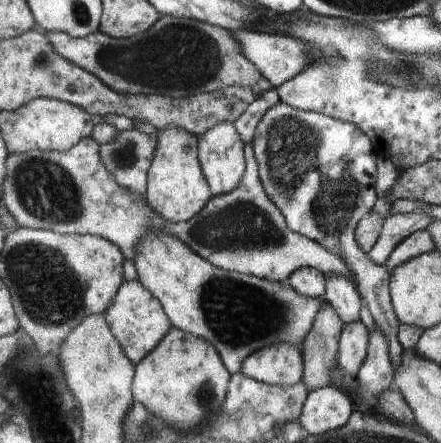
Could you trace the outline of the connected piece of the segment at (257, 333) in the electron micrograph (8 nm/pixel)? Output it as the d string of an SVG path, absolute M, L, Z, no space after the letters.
M169 231L149 233L148 237L140 242L137 252L134 263L139 281L156 295L174 326L210 342L218 350L225 366L232 374L240 372L250 354L266 346L278 345L283 341L300 347L301 341L312 332L317 313L323 309L324 302L327 301L325 298L314 299L299 294L288 282L270 281L255 275L216 267Z

